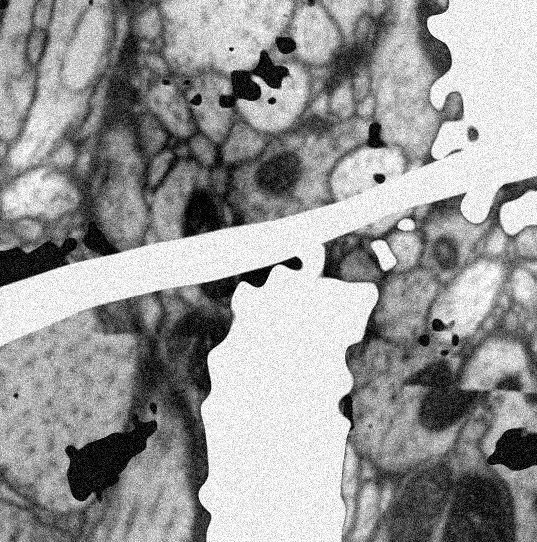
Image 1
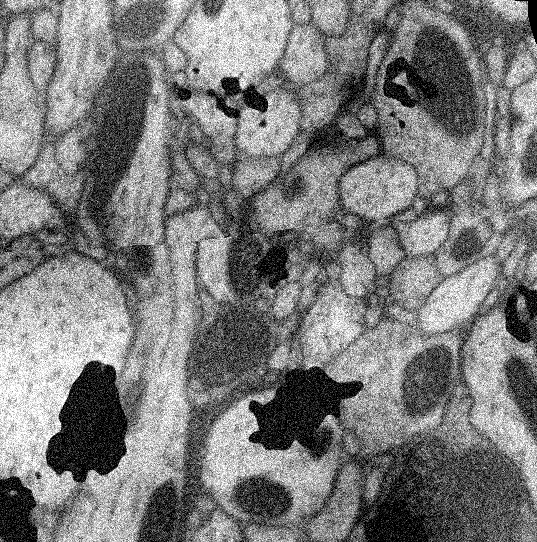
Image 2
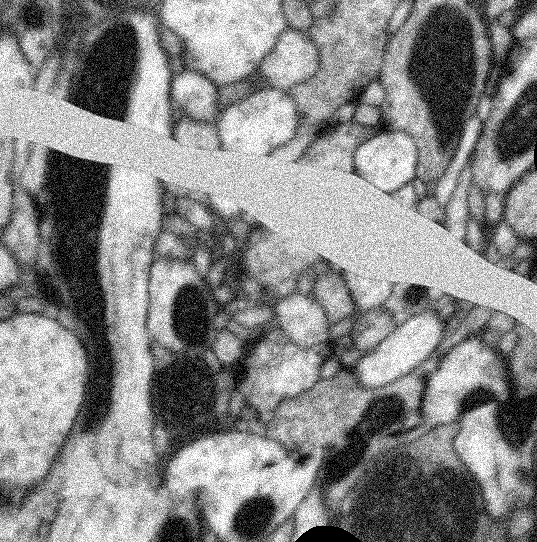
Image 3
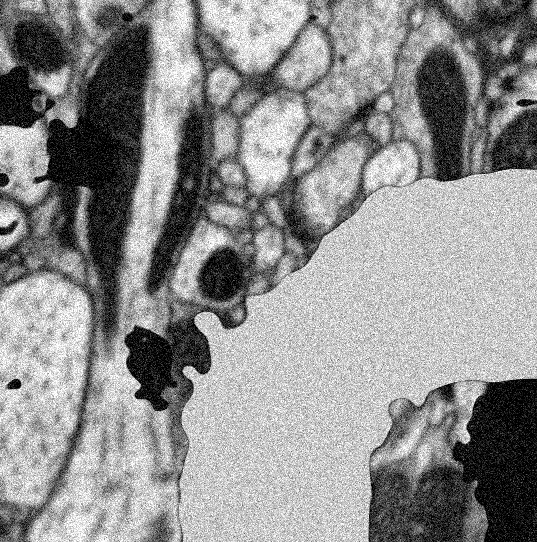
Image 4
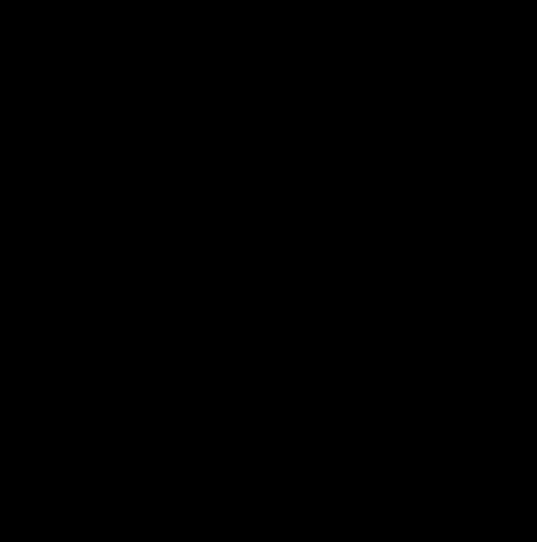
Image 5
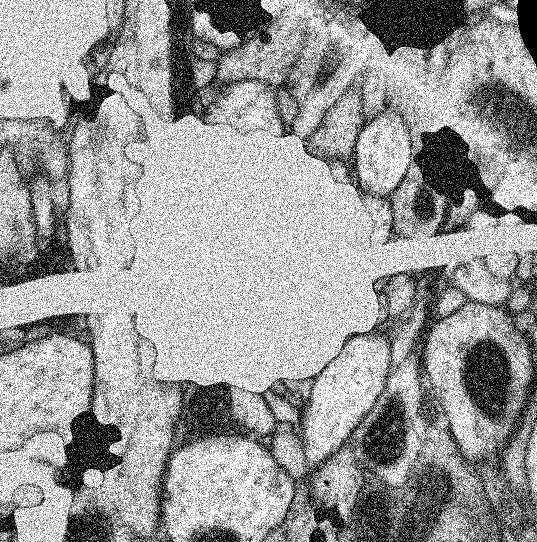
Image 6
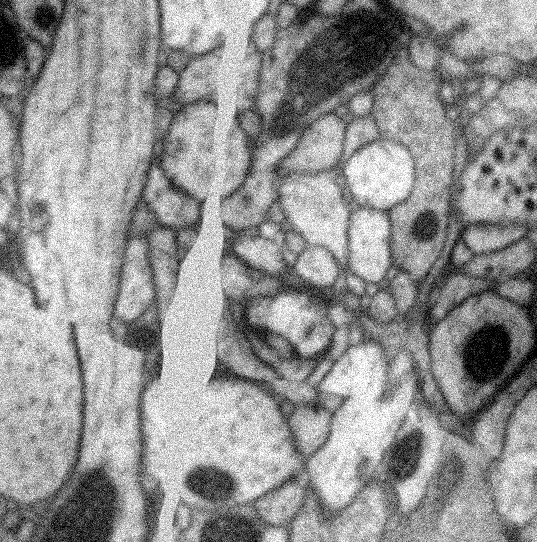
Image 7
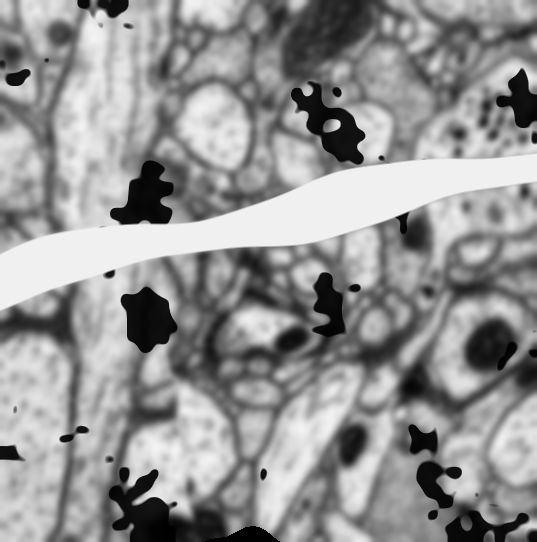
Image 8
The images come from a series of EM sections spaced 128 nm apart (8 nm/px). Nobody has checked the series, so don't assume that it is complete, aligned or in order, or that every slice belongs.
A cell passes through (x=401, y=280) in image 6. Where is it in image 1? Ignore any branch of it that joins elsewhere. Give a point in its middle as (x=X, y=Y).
(x=457, y=222)

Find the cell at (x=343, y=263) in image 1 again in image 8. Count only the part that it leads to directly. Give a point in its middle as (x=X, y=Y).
(x=299, y=165)

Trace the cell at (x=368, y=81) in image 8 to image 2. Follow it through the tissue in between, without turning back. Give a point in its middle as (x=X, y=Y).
(x=429, y=107)

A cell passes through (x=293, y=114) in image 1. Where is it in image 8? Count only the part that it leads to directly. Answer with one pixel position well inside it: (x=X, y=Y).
(x=217, y=127)

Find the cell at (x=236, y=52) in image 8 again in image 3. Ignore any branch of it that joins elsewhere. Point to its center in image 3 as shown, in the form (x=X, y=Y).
(x=294, y=60)

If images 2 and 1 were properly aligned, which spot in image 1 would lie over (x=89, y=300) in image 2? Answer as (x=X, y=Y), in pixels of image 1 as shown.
(x=92, y=340)

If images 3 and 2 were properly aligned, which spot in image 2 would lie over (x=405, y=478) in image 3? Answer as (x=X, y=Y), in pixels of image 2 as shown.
(x=431, y=473)

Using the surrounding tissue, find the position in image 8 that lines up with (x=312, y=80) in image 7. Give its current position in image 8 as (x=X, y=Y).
(x=301, y=57)

